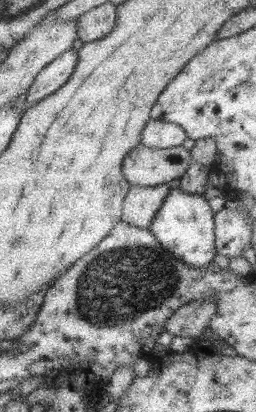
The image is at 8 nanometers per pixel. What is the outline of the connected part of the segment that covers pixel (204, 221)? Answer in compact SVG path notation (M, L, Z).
M174 185L158 209L149 229L157 243L177 260L189 264L192 268L207 267L214 262L217 254L214 215L215 212L204 195L182 192Z

